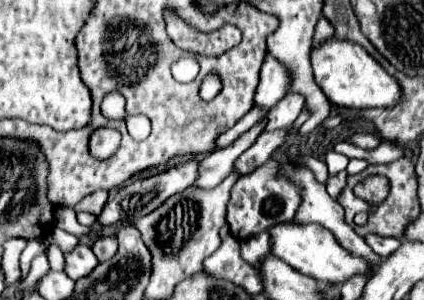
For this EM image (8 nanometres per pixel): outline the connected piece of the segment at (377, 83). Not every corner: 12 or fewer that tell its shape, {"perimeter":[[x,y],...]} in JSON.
{"perimeter":[[337,37],[311,51],[315,83],[347,109],[391,109],[401,85]]}

